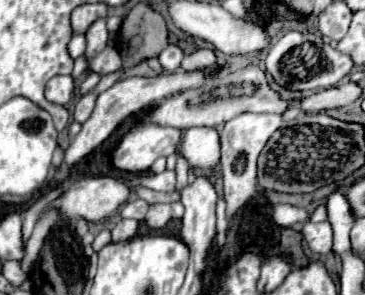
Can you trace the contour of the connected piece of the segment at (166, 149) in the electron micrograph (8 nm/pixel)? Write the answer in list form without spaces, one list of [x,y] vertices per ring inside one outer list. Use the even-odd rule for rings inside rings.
[[[154,122],[132,128],[112,154],[112,162],[120,170],[144,172],[150,170],[156,158],[178,152],[182,130],[160,126]]]

